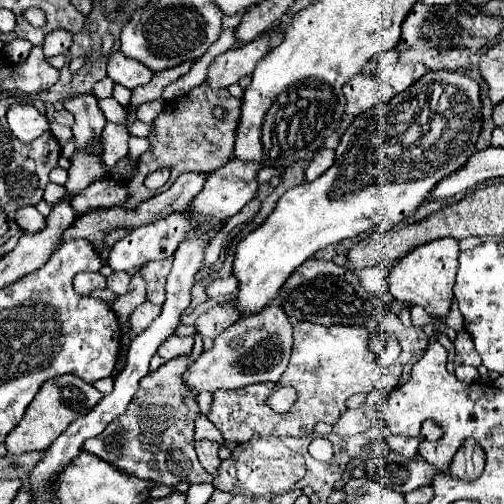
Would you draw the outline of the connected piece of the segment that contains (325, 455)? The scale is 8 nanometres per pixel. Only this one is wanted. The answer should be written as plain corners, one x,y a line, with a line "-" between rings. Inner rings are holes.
315,438
312,440
308,447
308,451
317,461
330,462
333,455
333,446
329,440
326,438

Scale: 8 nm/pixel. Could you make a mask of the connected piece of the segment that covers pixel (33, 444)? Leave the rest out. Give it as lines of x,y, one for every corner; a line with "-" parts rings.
59,375
55,379
45,381
39,393
35,395
35,401
31,401
31,405
27,407
23,421
7,435
7,441
5,441
7,451
11,455
45,451
71,425
71,421
75,421
81,415
81,411
75,411
75,409
85,409
85,413
89,413
99,403
101,397
103,393
99,393
91,383
85,383
75,375

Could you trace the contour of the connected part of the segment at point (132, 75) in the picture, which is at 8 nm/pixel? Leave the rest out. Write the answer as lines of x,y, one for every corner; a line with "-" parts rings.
117,51
117,53
113,53
113,55
109,57
107,75
109,75
115,83
119,83
119,85
123,85
123,87
127,87
127,89
135,89
135,87
139,87
139,85
149,83
153,71
147,69
145,65
141,65
139,61
129,59
129,57
125,57
121,51

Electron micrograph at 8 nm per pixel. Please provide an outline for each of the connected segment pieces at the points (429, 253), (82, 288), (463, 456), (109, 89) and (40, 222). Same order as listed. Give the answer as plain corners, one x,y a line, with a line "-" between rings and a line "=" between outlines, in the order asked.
443,237
439,241
431,241
427,245
421,245
419,249
413,249
411,253
407,253
407,257
401,257
399,263
395,263
395,267
391,269
391,295
409,305
423,307
435,319
447,317
453,303
453,285
459,265
457,255
459,247
453,237
=
77,273
73,279
73,287
79,295
83,297
91,297
93,291
97,289
105,289
105,277
101,273
=
467,439
463,443
463,447
453,457
451,475
459,477
459,479
473,481
473,479
477,479
481,475
483,467
485,467
485,453
483,453
483,449
473,439
=
105,77
105,79
101,79
101,81
97,81
95,83
95,87
93,87
93,93
95,93
95,97
99,97
99,99
103,99
103,97
109,97
111,93
113,93
113,81
109,79
109,77
=
34,206
19,208
16,212
16,221
26,234
36,233
45,226
45,217

